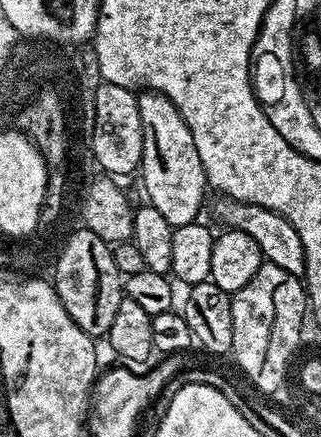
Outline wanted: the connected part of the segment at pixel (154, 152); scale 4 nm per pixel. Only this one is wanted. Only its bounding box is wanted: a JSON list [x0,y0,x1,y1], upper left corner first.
[138,90,208,227]

